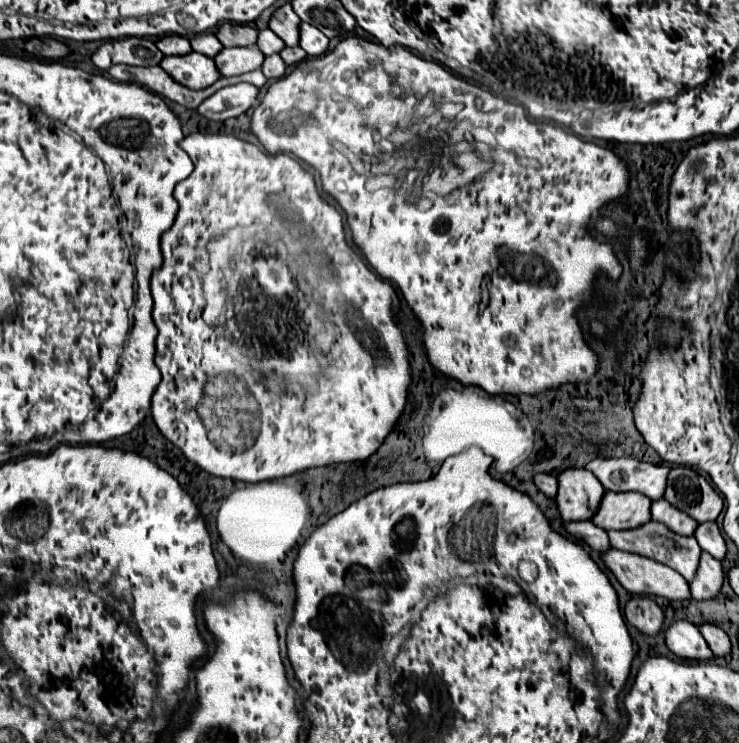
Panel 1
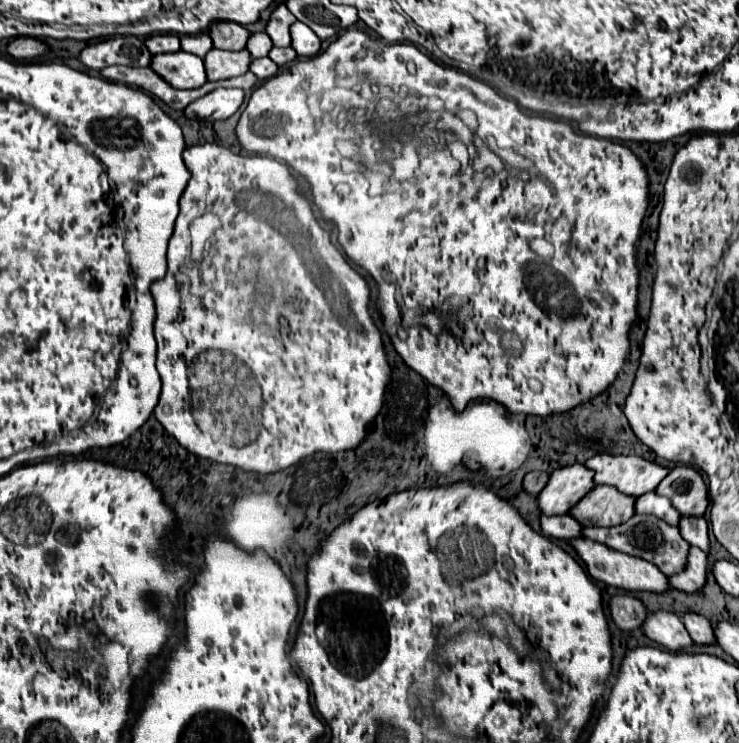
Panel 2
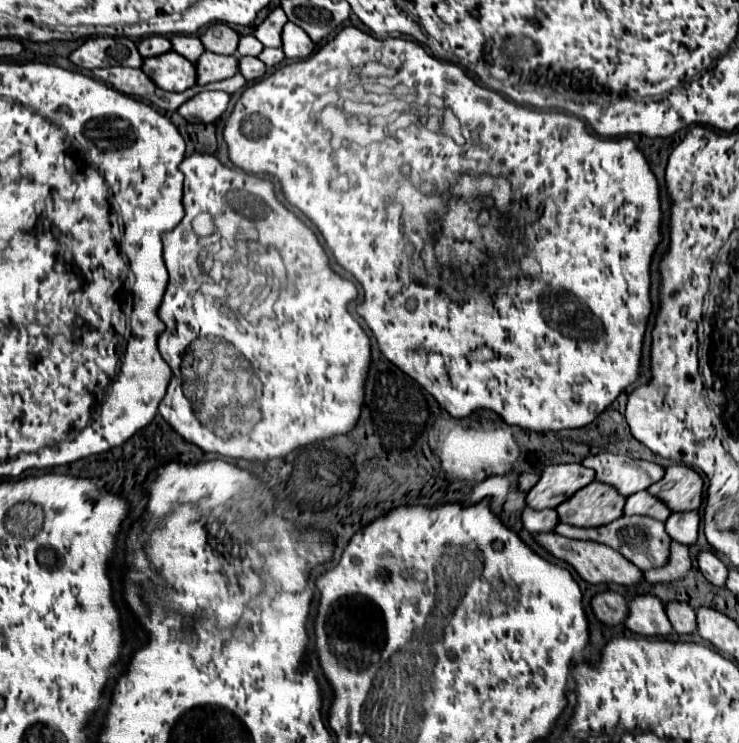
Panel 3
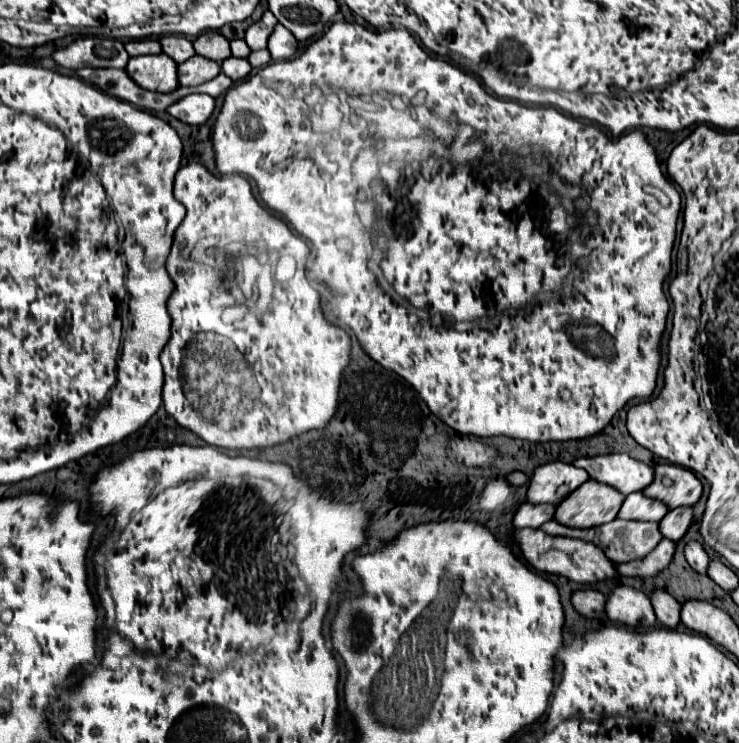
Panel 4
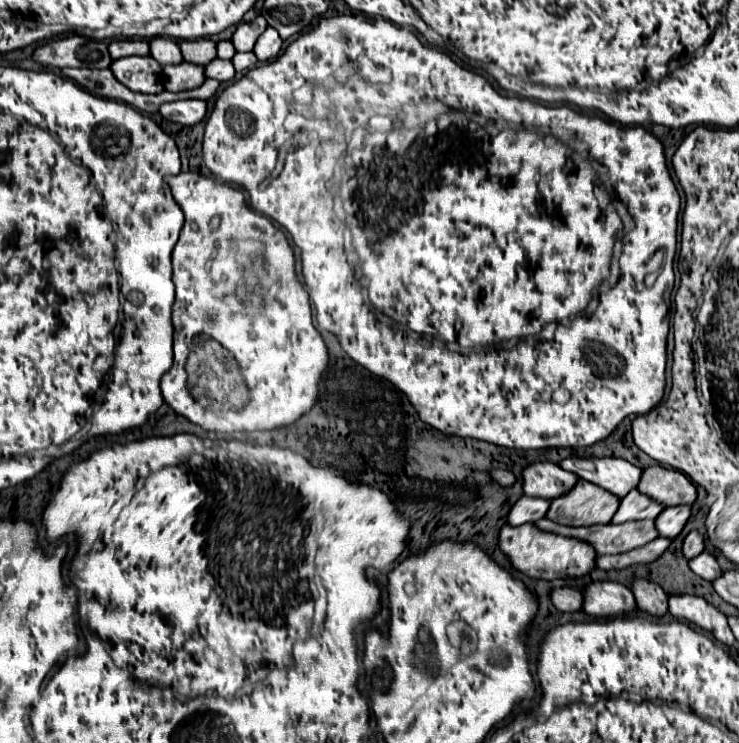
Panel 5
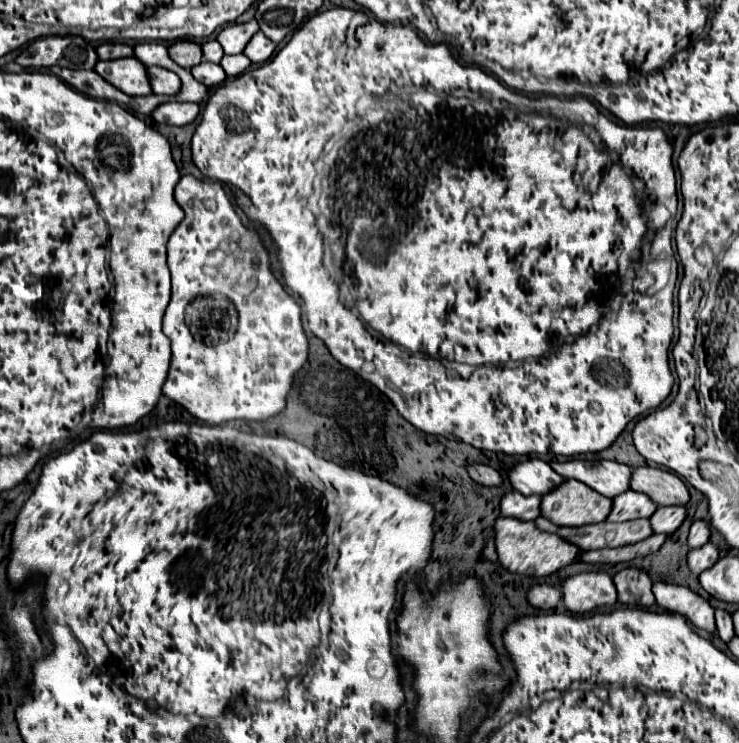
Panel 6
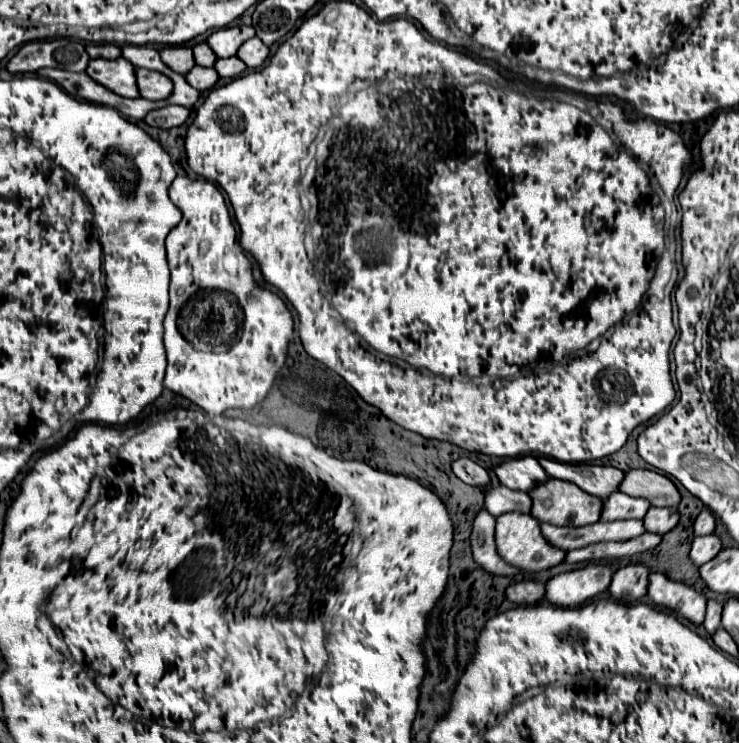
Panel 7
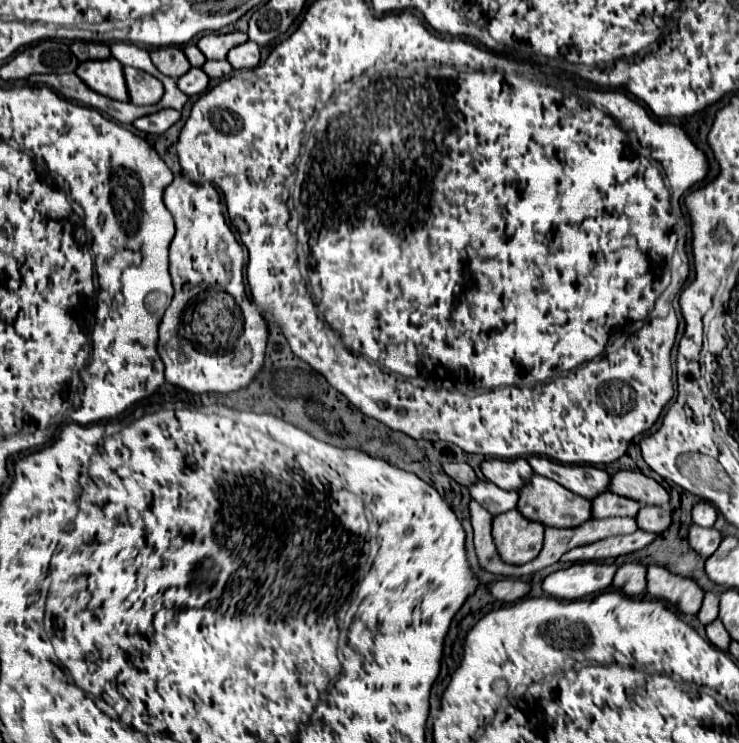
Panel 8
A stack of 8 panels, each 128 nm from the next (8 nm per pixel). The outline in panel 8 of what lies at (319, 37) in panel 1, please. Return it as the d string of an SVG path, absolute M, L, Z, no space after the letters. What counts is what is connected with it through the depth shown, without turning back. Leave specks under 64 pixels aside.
M252 40L232 48L226 56L226 60L230 62L230 66L234 70L240 70L240 68L256 68L258 62L260 62L260 48L258 44L254 44Z

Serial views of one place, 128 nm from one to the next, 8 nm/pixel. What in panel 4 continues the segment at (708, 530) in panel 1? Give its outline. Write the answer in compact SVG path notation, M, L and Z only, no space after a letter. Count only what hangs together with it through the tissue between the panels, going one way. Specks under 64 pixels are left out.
M690 506L674 508L660 520L660 532L664 538L678 542L686 534L690 524L692 524L692 508Z

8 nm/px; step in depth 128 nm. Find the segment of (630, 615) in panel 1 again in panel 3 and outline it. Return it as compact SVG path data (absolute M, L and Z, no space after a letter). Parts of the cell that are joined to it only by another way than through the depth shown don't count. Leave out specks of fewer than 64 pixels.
M600 592L590 600L590 608L594 616L602 624L622 624L626 618L626 598L616 592Z

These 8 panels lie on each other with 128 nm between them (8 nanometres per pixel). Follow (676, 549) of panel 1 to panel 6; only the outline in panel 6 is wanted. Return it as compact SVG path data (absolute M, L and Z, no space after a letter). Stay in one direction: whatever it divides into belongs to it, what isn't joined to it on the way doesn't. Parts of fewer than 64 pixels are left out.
M536 518L536 526L544 532L558 534L566 542L578 546L580 550L600 550L600 548L616 548L624 544L634 544L638 540L644 540L646 536L652 536L652 528L648 520L630 520L630 522L600 522L600 524L588 524L578 528L564 528L556 526L546 518Z

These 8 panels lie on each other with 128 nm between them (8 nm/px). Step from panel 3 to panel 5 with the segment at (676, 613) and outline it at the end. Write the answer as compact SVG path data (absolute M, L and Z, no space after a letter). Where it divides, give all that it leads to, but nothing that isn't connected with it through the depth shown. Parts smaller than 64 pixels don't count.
M636 578L630 590L640 612L648 612L652 616L664 616L668 612L668 596L658 584L644 578Z

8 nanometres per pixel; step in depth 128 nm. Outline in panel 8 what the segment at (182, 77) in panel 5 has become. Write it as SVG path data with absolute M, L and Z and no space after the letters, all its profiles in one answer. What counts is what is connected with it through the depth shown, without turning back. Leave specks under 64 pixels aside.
M124 66L124 80L130 102L136 106L156 104L162 98L162 84L146 72L138 72L136 68Z

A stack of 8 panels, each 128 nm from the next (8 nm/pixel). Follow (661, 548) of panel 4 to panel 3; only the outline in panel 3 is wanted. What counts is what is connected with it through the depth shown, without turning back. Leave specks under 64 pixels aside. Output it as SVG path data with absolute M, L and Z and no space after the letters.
M670 542L670 558L662 568L652 568L652 570L644 570L642 578L650 584L656 582L674 582L680 580L682 576L686 576L686 572L690 570L690 552L688 546L678 544L678 542Z

